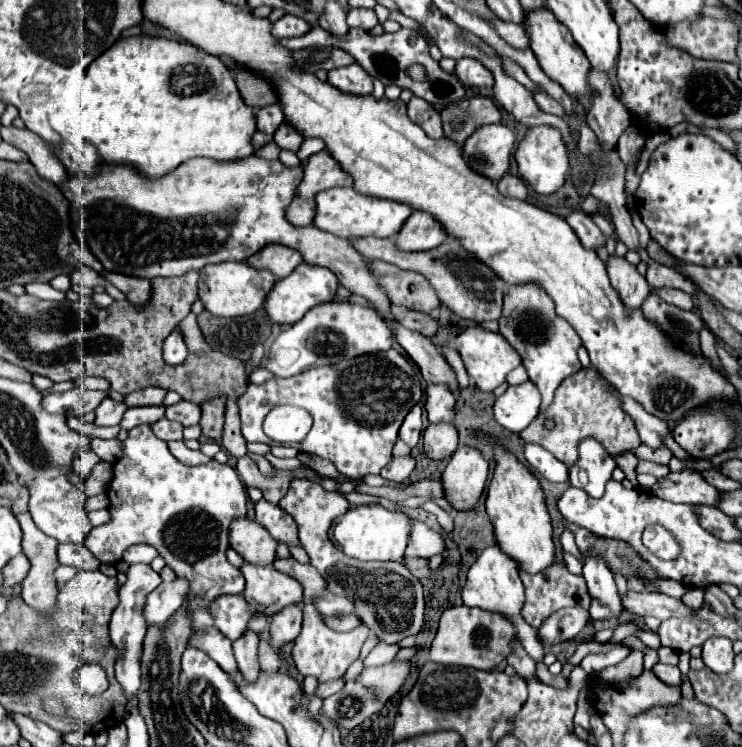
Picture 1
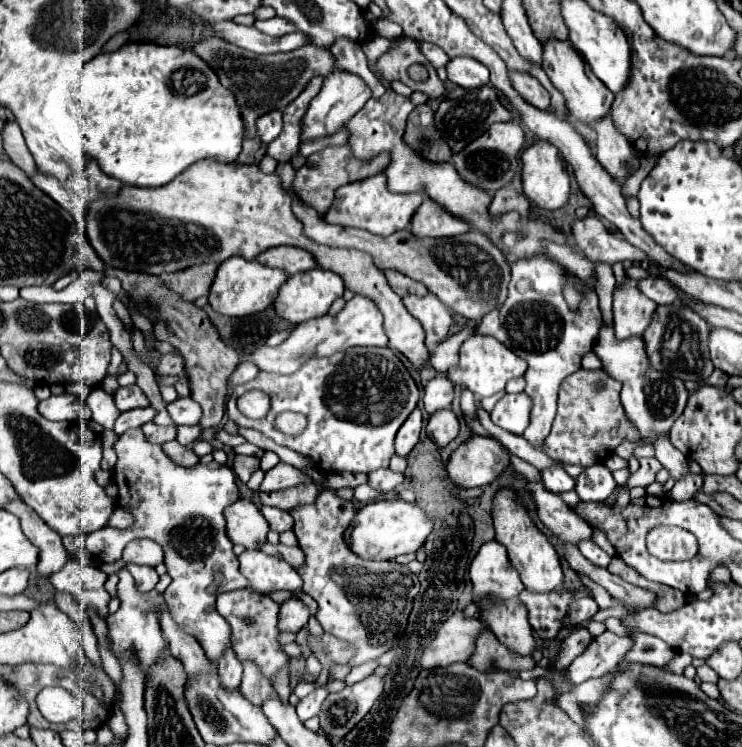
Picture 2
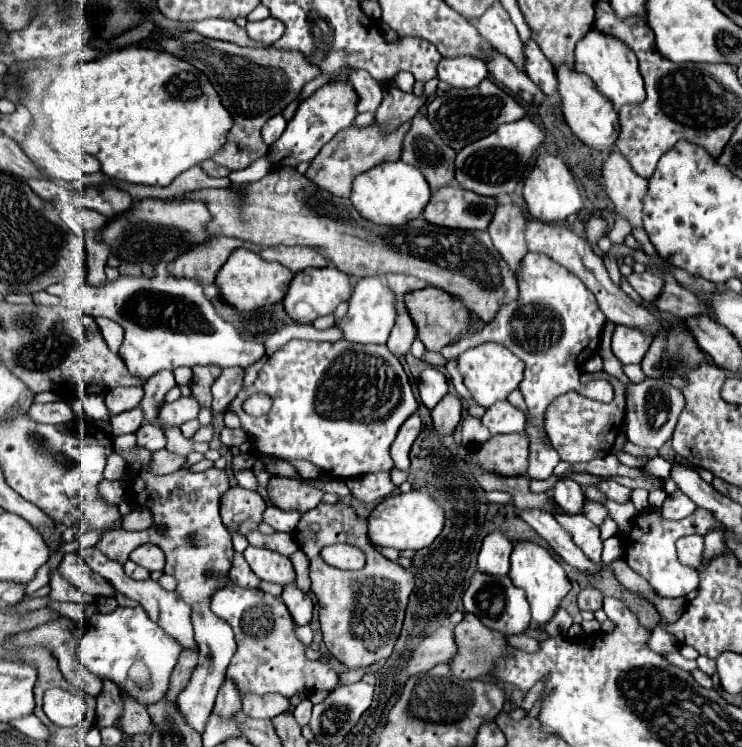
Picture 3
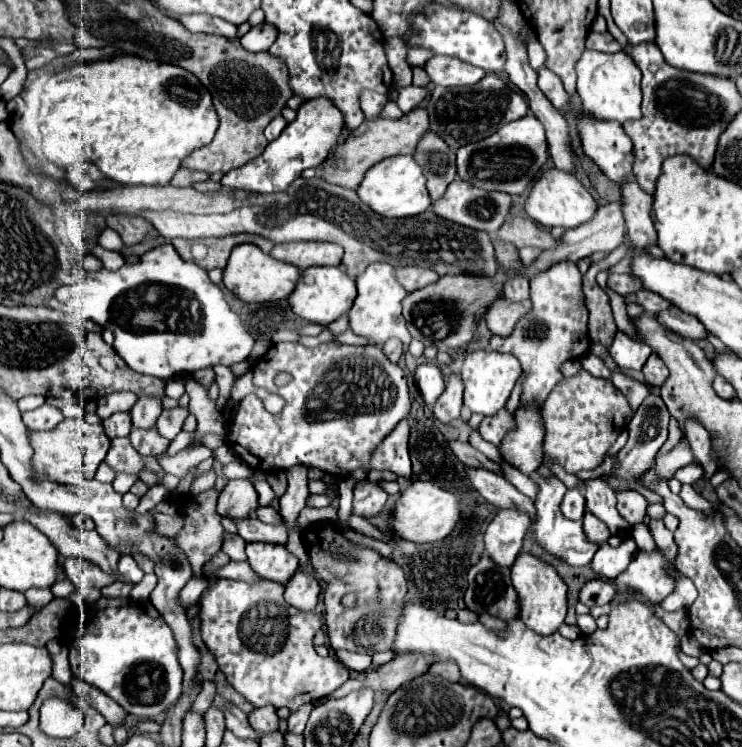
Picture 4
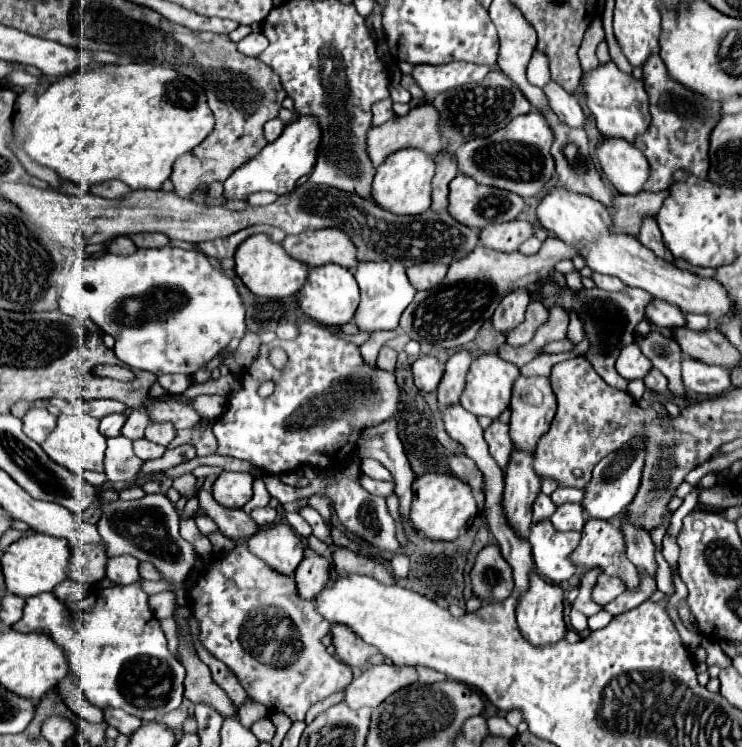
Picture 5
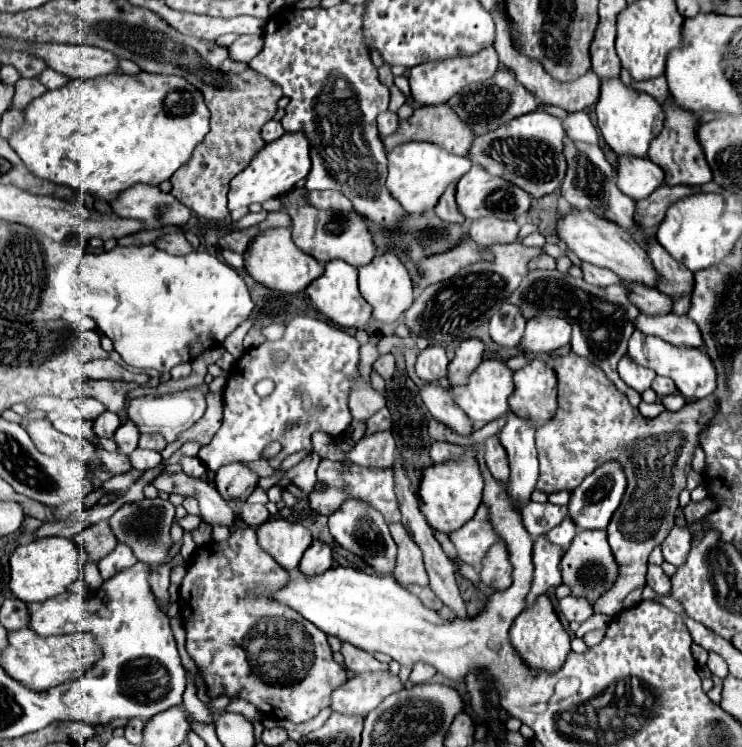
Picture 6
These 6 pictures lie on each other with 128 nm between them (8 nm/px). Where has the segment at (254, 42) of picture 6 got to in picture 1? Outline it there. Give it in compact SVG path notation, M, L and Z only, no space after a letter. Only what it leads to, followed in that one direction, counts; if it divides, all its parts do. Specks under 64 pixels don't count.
M286 14L282 16L282 20L274 22L274 28L272 28L272 34L276 38L294 38L294 36L300 36L304 32L310 32L310 24L300 20L298 16L292 16L292 14Z

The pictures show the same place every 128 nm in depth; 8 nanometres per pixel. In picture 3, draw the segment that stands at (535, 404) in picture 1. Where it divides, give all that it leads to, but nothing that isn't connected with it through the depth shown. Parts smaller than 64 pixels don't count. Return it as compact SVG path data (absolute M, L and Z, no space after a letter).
M508 400L494 404L482 416L482 424L488 426L490 434L508 434L508 432L522 432L526 426L526 414L512 406Z

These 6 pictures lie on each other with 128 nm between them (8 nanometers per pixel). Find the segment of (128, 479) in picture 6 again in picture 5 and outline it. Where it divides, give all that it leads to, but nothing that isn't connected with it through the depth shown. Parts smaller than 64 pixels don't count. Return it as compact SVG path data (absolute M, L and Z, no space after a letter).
M182 444L174 450L166 450L166 454L162 458L156 458L156 460L148 460L144 462L142 466L142 472L140 474L146 474L146 472L154 472L154 470L168 470L168 468L174 468L182 462L188 462L196 456L196 448L190 446L190 444Z

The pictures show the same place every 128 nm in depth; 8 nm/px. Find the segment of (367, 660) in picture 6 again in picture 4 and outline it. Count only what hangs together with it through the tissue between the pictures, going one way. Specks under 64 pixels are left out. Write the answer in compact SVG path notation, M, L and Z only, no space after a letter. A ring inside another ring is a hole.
M316 522L312 526L306 526L302 530L302 540L308 546L312 570L316 578L324 584L324 604L326 604L326 628L328 628L328 642L334 650L352 650L352 652L384 652L392 648L392 636L396 632L396 604L404 602L406 596L406 576L404 570L394 564L394 560L380 556L374 548L356 544L342 536L336 522ZM332 544L346 544L342 550L354 556L358 562L348 560L336 560L330 556L330 552L338 550ZM330 550L330 552L328 552ZM382 590L388 590L388 596L382 594ZM348 592L356 592L356 608L344 608L342 596Z

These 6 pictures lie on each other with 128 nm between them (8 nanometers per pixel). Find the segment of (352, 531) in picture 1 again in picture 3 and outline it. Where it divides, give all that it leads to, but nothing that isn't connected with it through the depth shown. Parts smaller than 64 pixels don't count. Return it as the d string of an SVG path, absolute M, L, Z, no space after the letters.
M412 490L408 494L392 494L376 504L368 516L368 540L374 546L396 550L422 550L428 548L444 528L444 510L424 492Z

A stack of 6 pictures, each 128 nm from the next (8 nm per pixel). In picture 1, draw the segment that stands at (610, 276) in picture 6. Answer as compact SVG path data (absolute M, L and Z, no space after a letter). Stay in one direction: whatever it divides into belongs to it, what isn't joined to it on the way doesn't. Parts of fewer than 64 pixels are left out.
M660 288L656 290L660 294L662 300L666 300L668 304L674 304L682 310L692 310L694 308L694 298L688 294L688 292L682 292L682 290L672 290L672 288Z

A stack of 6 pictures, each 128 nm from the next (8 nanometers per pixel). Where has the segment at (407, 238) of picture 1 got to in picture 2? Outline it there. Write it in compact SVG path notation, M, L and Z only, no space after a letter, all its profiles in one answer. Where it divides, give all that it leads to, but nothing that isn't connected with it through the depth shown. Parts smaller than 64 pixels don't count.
M424 200L418 208L418 212L412 216L410 222L410 230L414 236L432 236L432 238L440 238L440 236L458 236L470 230L468 224L464 224L462 220L450 216L442 206L438 206L432 200Z

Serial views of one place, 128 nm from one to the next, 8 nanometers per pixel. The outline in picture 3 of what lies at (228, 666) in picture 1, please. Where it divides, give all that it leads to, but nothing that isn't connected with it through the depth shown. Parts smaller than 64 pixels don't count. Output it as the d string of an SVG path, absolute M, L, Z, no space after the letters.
M224 680L224 684L218 690L218 698L214 704L214 714L230 718L236 716L242 710L242 702L240 702L240 692L236 688L236 684L232 684L232 680Z

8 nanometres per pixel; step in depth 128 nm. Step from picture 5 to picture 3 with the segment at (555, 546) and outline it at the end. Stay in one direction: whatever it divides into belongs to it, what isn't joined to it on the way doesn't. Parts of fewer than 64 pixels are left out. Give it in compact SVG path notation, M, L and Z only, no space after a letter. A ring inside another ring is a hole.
M528 252L520 262L516 274L520 290L516 302L504 304L496 318L492 318L482 330L462 336L456 344L442 348L440 354L446 358L456 358L476 344L500 342L512 354L524 360L526 370L524 380L520 382L520 392L524 394L530 416L524 430L530 450L528 476L532 480L544 480L552 476L554 466L560 462L558 452L552 448L544 432L546 408L554 398L566 394L568 390L574 390L574 386L580 382L582 364L598 352L600 332L604 328L606 316L600 312L596 298L584 286L584 282L580 282L576 274L568 272L564 266L556 264L548 256ZM582 514L576 516L556 516L556 520L562 524L564 530L572 534L574 544L594 562L600 562L602 556L602 538L596 524L590 524L590 520Z

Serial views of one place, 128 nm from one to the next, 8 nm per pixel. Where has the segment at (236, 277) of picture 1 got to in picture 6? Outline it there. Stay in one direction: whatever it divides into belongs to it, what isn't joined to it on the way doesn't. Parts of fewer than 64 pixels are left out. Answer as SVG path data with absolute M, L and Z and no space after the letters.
M272 228L260 232L260 236L254 236L252 244L248 244L244 252L244 268L258 284L264 284L270 290L278 290L286 294L296 294L304 290L312 280L316 280L316 276L324 272L324 266L318 260L304 254L292 242L290 230L286 228Z

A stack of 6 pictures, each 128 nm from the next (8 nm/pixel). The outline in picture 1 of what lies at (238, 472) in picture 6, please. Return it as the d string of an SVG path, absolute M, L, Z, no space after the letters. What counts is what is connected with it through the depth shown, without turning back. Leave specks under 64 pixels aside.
M244 518L230 526L230 546L248 562L270 566L276 558L276 540L258 522Z

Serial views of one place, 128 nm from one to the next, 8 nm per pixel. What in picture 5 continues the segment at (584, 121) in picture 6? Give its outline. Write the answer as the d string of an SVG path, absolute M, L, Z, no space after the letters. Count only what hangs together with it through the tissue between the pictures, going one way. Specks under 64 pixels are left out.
M548 82L544 88L544 94L548 98L548 104L550 108L558 114L558 118L562 122L566 122L568 126L574 126L574 128L582 128L584 126L584 114L582 114L582 108L578 104L578 100L568 94L564 88L560 88L560 84L556 82Z

